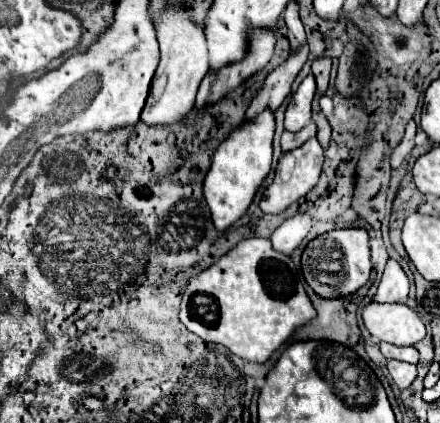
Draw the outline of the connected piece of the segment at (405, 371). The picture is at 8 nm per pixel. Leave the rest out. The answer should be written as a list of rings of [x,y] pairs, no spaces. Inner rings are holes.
[[[391,359],[391,361],[387,363],[387,369],[389,369],[395,385],[397,385],[401,391],[407,389],[407,387],[413,383],[413,379],[417,377],[417,367],[411,365],[411,363],[405,363],[405,361],[395,361],[395,359]]]

